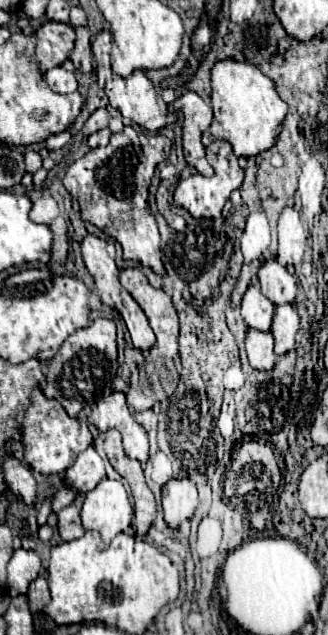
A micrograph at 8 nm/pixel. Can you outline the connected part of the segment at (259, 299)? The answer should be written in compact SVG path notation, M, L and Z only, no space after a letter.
M252 283L242 299L242 317L246 325L250 329L270 331L272 315L274 315L274 303L260 291L256 283Z

